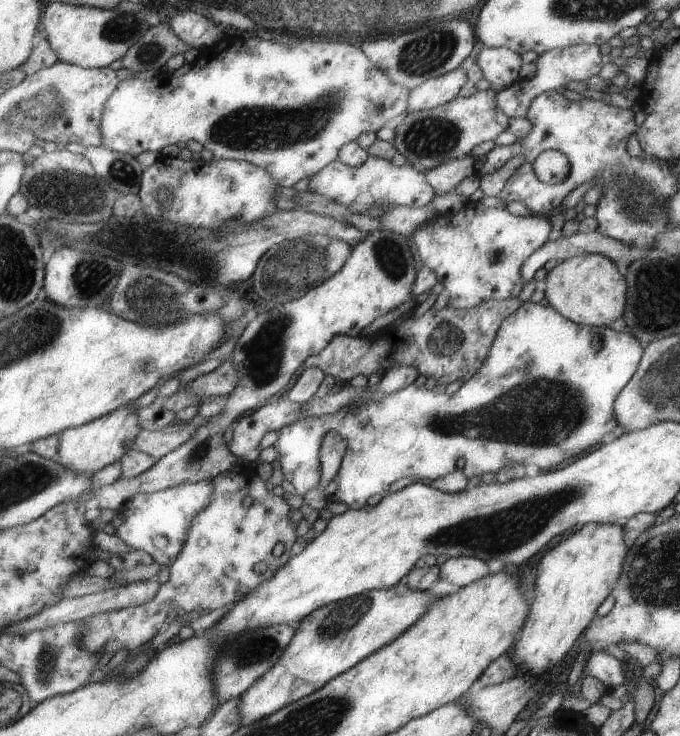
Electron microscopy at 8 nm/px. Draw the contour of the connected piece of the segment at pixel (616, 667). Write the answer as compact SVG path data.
M605 651L594 652L587 658L586 672L606 686L606 694L626 682L622 662Z

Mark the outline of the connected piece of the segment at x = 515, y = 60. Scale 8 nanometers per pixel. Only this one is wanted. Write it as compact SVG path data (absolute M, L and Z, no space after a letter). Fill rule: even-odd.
M483 47L478 54L478 66L496 93L518 81L523 61L521 54L506 47Z

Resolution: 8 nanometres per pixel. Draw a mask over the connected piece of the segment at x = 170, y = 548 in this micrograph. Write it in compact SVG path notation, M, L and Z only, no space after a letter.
M205 479L154 493L137 494L126 504L126 518L118 526L116 535L132 550L146 551L155 562L168 564L182 551L192 520L210 504L214 488L213 480Z

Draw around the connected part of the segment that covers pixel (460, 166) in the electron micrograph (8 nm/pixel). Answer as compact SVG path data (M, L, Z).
M471 155L462 159L453 159L438 167L426 170L422 174L426 178L428 184L436 192L436 195L446 195L465 178L476 174L475 158Z

